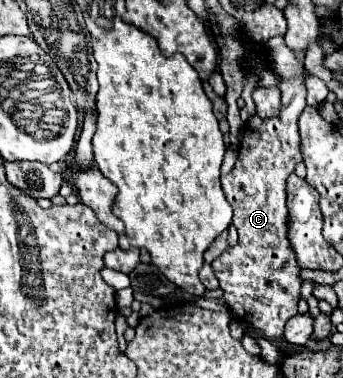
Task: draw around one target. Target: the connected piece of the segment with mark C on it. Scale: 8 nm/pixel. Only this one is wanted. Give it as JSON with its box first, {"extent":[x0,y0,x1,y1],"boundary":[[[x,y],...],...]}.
{"extent":[212,76,306,338],"boundary":[[[278,76],[278,88],[282,92],[280,114],[258,120],[260,124],[256,124],[256,116],[244,122],[238,160],[234,168],[220,178],[222,190],[234,208],[232,224],[238,230],[238,244],[226,248],[212,262],[230,312],[240,322],[264,332],[268,338],[282,338],[284,324],[296,316],[302,286],[302,280],[298,278],[300,268],[286,236],[286,178],[302,160],[298,150],[298,116],[306,106],[304,76]]]}

